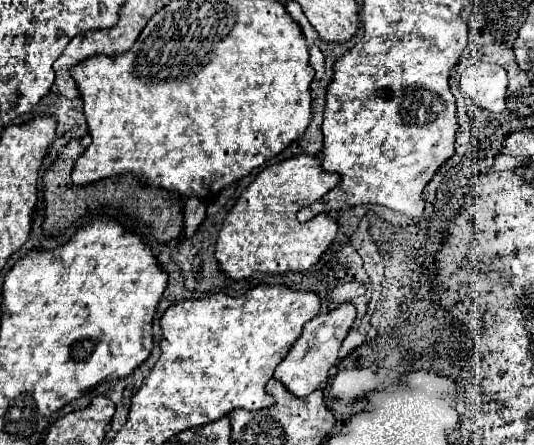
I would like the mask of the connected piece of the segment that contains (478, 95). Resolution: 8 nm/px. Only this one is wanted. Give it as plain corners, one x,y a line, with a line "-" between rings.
495,63
469,65
459,81
461,93
491,113
505,111
507,101
507,73

